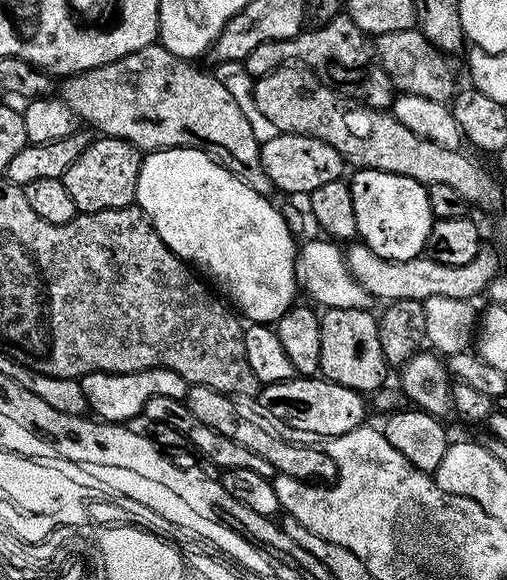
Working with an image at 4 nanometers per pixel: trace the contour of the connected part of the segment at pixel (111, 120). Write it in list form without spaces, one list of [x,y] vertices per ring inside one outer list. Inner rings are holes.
[[[153,45],[151,47],[143,47],[141,51],[135,51],[132,55],[127,55],[124,59],[120,59],[117,63],[107,63],[101,67],[94,67],[90,71],[81,71],[72,73],[67,76],[68,79],[61,85],[58,91],[59,98],[64,100],[66,105],[70,105],[70,109],[76,114],[77,120],[84,119],[89,128],[93,132],[99,133],[101,136],[110,139],[121,139],[127,143],[133,143],[135,147],[139,147],[141,152],[151,153],[159,151],[165,147],[196,147],[199,151],[205,151],[212,159],[223,165],[231,175],[236,175],[250,189],[254,189],[259,195],[271,196],[274,188],[272,182],[266,177],[266,173],[262,169],[262,161],[260,160],[260,142],[254,137],[254,129],[250,129],[250,121],[244,115],[244,110],[238,105],[238,101],[234,101],[234,97],[226,89],[223,78],[215,79],[212,75],[207,75],[204,71],[199,71],[196,65],[193,65],[187,59],[179,59],[174,53],[170,53],[163,45]]]

